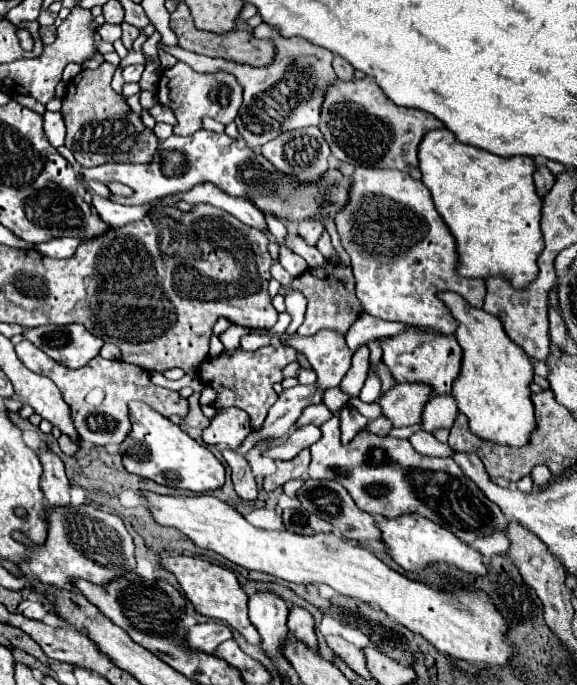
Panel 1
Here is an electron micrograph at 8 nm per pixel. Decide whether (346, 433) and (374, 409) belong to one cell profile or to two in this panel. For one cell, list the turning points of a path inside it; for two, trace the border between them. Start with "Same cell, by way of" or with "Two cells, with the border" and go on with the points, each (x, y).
Two cells, with the border (348, 404), (354, 407), (354, 409), (357, 409), (357, 411), (364, 415), (364, 417), (366, 417), (368, 421)

